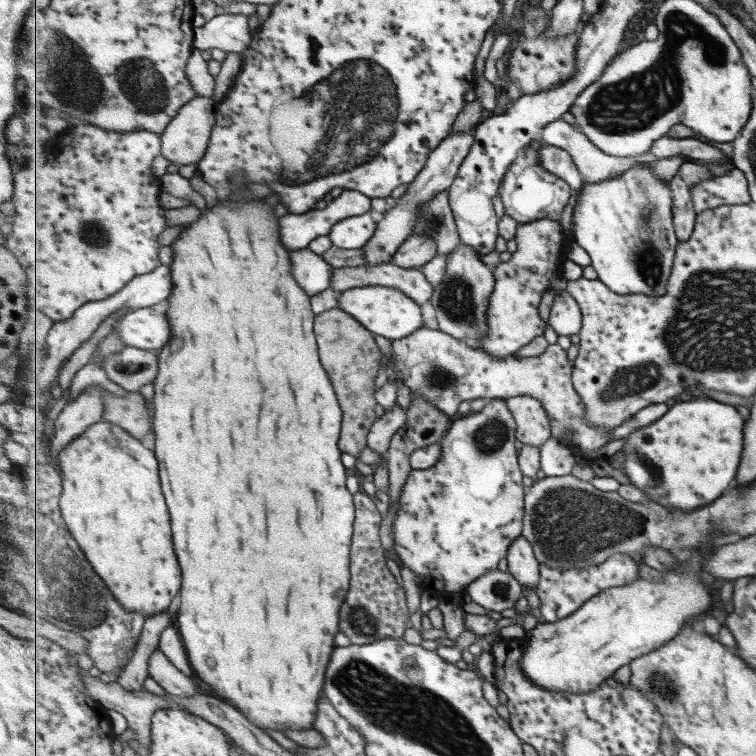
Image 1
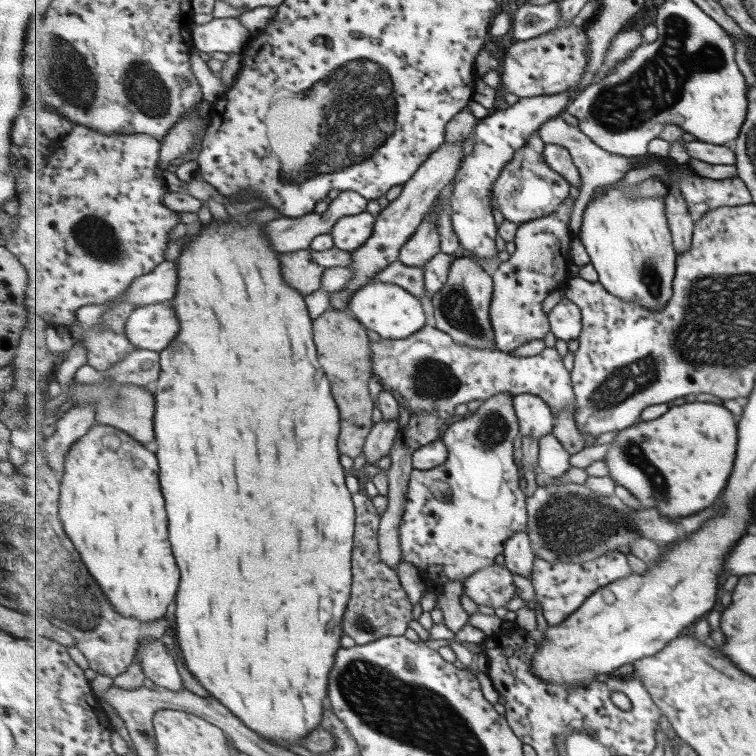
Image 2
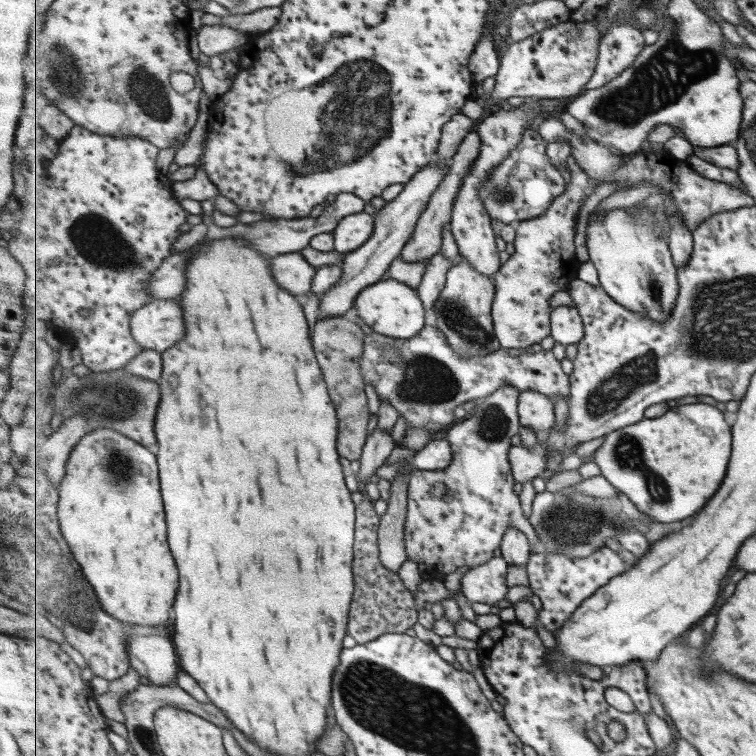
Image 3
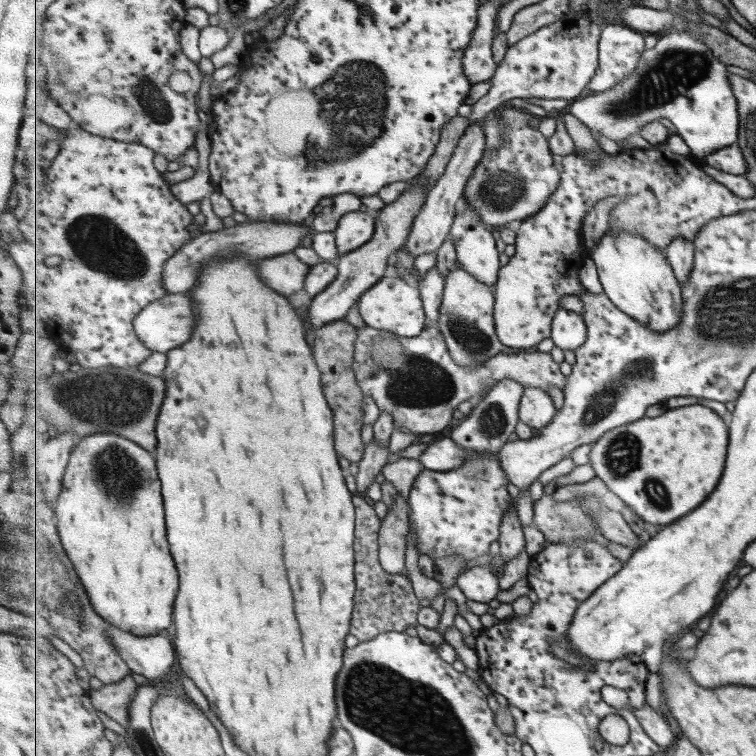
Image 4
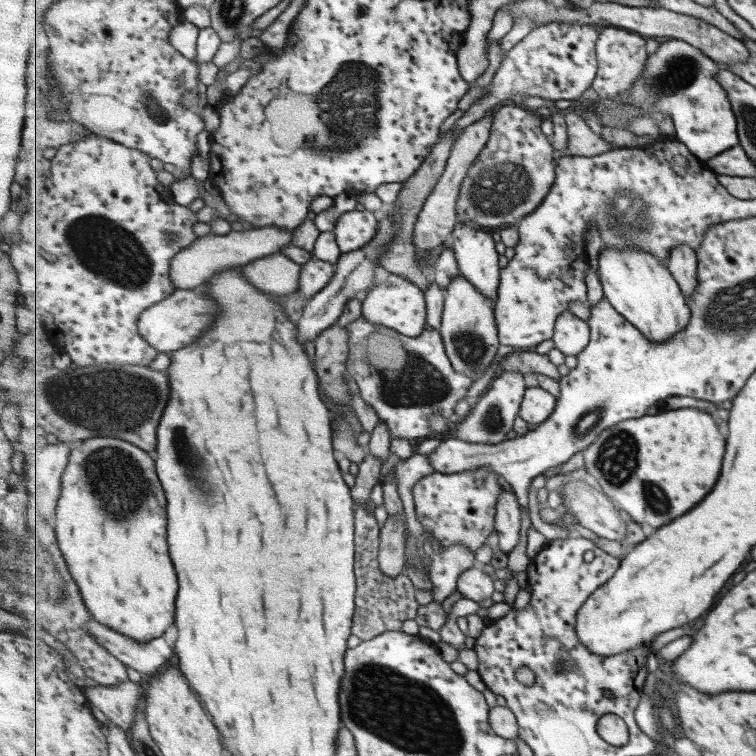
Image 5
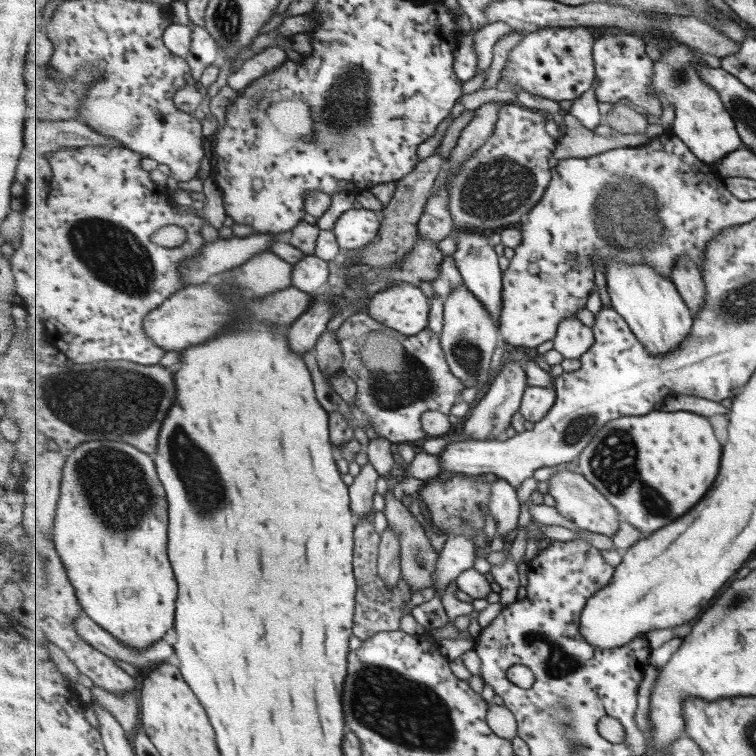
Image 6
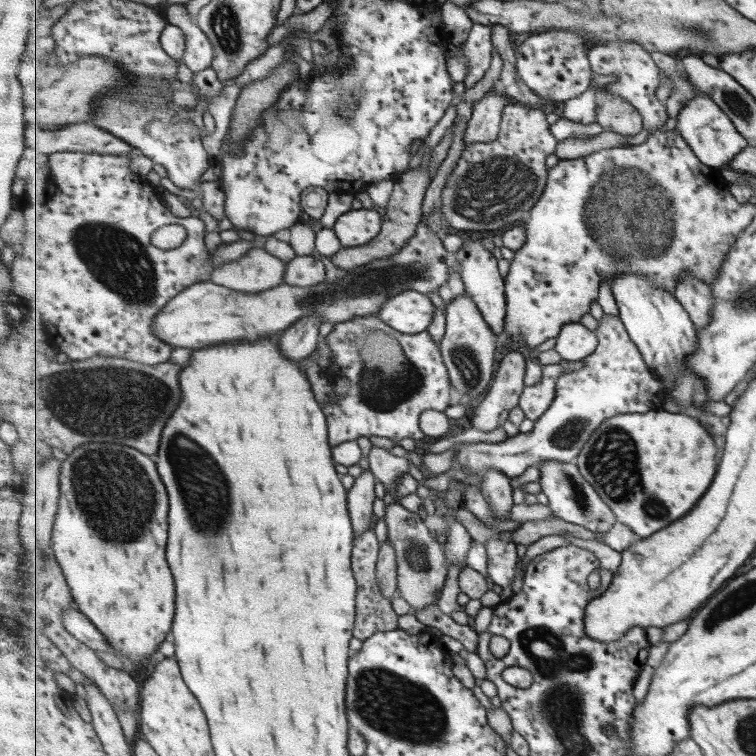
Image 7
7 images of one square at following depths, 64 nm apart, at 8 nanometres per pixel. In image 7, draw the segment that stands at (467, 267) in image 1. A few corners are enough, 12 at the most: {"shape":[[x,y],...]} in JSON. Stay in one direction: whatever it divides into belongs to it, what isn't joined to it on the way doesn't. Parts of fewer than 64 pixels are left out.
{"shape":[[466,292],[446,304],[440,345],[452,386],[477,398],[497,334]]}

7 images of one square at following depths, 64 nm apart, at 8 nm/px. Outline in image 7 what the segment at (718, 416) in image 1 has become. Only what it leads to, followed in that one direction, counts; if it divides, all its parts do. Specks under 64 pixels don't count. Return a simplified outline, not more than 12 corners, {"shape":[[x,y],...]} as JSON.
{"shape":[[611,417],[574,461],[641,539],[687,516],[719,465],[709,428]]}

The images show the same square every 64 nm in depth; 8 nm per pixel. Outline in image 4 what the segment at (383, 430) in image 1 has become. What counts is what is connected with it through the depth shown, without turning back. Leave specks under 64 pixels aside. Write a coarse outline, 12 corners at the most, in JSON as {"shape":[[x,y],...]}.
{"shape":[[374,439],[367,444],[356,474],[355,495],[365,494],[391,462]]}

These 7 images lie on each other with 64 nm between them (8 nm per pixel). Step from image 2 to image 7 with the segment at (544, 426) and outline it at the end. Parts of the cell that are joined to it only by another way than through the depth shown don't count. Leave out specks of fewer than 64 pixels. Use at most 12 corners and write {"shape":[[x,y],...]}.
{"shape":[[561,364],[540,365],[540,381],[523,388],[520,407],[538,421],[556,400]]}

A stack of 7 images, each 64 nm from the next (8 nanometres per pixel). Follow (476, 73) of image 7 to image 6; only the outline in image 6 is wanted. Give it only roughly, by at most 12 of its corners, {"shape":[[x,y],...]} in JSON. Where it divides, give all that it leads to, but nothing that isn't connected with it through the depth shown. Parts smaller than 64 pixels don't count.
{"shape":[[493,22],[475,31],[477,76],[492,65],[495,45],[511,30]]}

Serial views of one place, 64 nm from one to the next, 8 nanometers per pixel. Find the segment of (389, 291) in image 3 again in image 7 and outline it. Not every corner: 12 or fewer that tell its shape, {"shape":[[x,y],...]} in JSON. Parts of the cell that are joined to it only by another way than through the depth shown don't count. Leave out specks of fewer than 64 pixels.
{"shape":[[419,290],[395,294],[379,312],[402,334],[425,333],[435,304]]}

